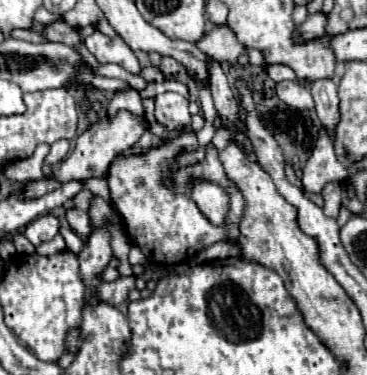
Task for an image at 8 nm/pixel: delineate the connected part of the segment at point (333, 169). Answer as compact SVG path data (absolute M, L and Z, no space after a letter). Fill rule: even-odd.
M321 129L319 131L319 141L315 143L315 149L311 157L307 159L307 165L303 167L303 187L311 193L321 193L321 189L331 183L331 181L341 181L349 177L351 171L343 167L333 151L333 139L331 135Z

